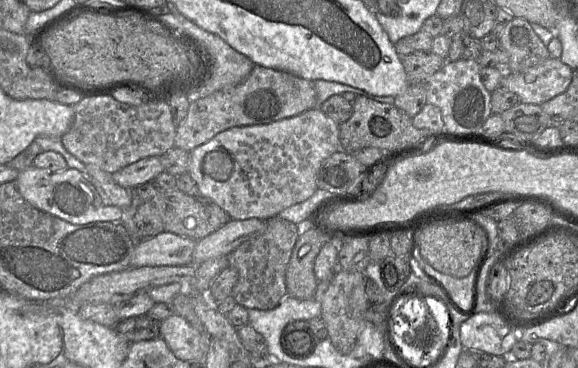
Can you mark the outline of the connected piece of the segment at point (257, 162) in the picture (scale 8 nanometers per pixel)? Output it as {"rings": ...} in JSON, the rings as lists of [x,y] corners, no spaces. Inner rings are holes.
{"rings":[[[319,108],[308,109],[296,116],[285,118],[279,121],[271,122],[261,125],[248,125],[233,127],[218,133],[208,142],[194,148],[190,152],[190,165],[188,173],[198,186],[199,192],[202,196],[210,198],[224,211],[226,211],[230,219],[244,220],[248,218],[258,218],[262,220],[268,220],[276,217],[279,213],[300,202],[303,202],[310,198],[317,188],[317,175],[323,161],[337,151],[344,151],[341,149],[339,138],[339,124],[325,115]]]}

